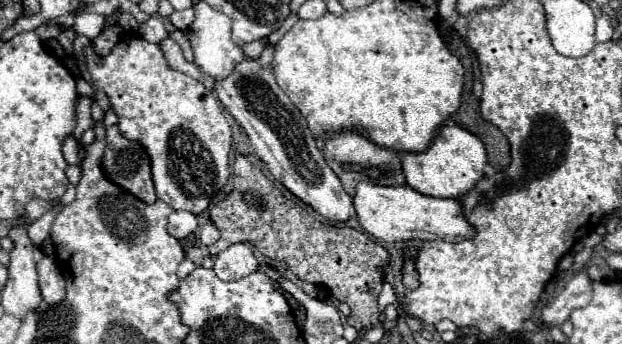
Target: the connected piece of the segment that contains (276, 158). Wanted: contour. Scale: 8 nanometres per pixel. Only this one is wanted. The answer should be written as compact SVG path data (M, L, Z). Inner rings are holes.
M268 44L258 60L240 62L240 66L236 66L236 70L224 78L224 82L216 82L216 94L224 108L244 128L254 152L278 182L282 182L296 198L312 206L324 218L332 222L346 222L356 216L352 198L346 194L332 168L326 164L312 132L306 126L306 118L276 84L270 68L272 54L274 46Z

